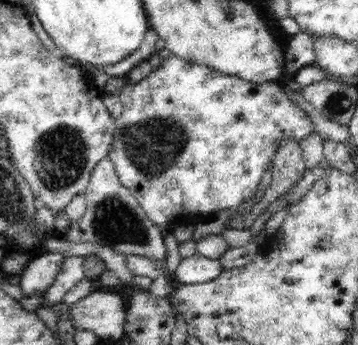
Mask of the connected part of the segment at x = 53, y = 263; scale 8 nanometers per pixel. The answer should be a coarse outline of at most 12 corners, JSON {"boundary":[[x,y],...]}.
{"boundary":[[50,251],[21,271],[25,296],[45,292],[65,259]]}

